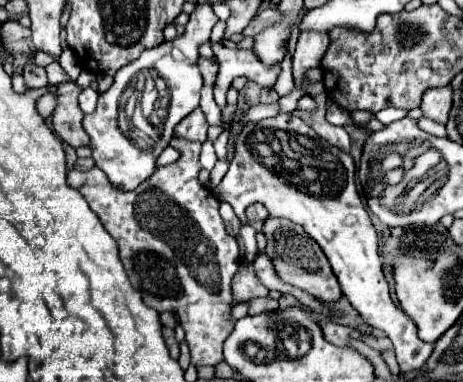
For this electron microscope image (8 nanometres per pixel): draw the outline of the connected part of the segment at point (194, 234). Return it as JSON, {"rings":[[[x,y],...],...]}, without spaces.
{"rings":[[[173,138],[173,148],[181,152],[181,158],[167,166],[157,166],[155,172],[141,182],[135,190],[119,190],[113,186],[103,170],[93,168],[89,172],[71,170],[67,174],[69,186],[77,188],[87,200],[89,208],[103,222],[105,230],[113,236],[119,246],[119,258],[125,266],[125,272],[133,284],[133,288],[141,294],[143,302],[157,312],[173,312],[179,316],[179,324],[187,334],[187,344],[191,350],[193,366],[215,366],[223,360],[221,348],[225,338],[233,330],[233,322],[229,322],[231,314],[231,278],[239,266],[239,248],[233,236],[225,232],[223,218],[219,216],[219,200],[207,190],[197,174],[201,170],[199,150],[201,142],[187,142],[183,138]]]}

